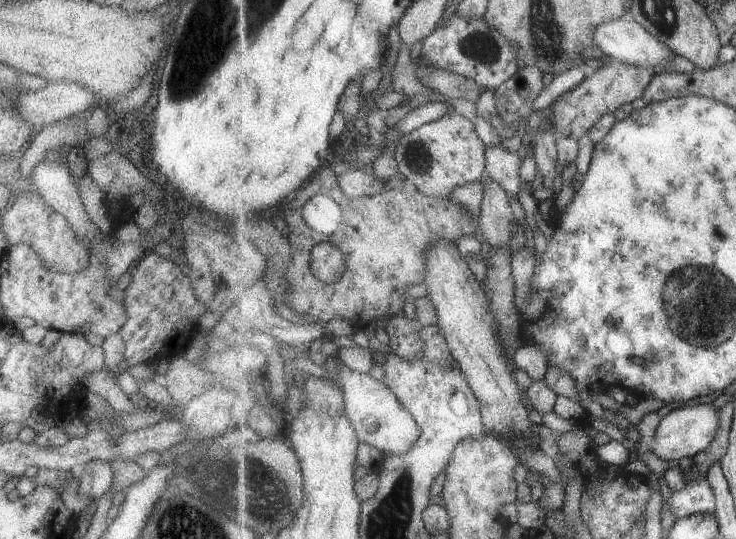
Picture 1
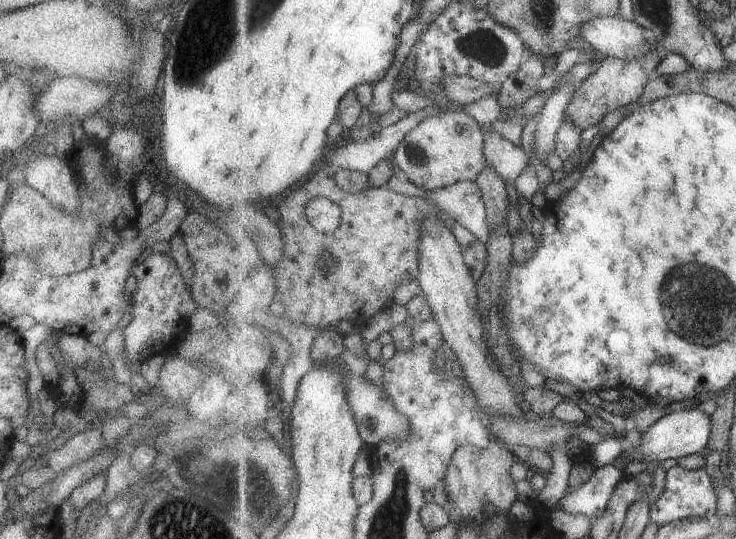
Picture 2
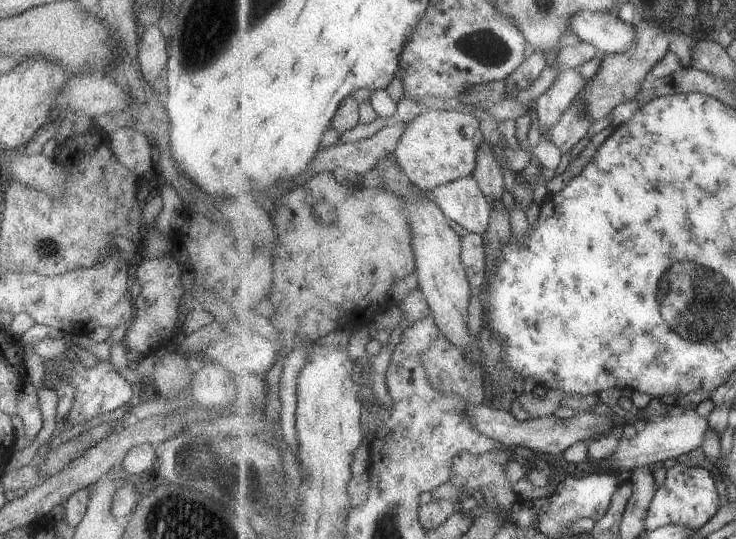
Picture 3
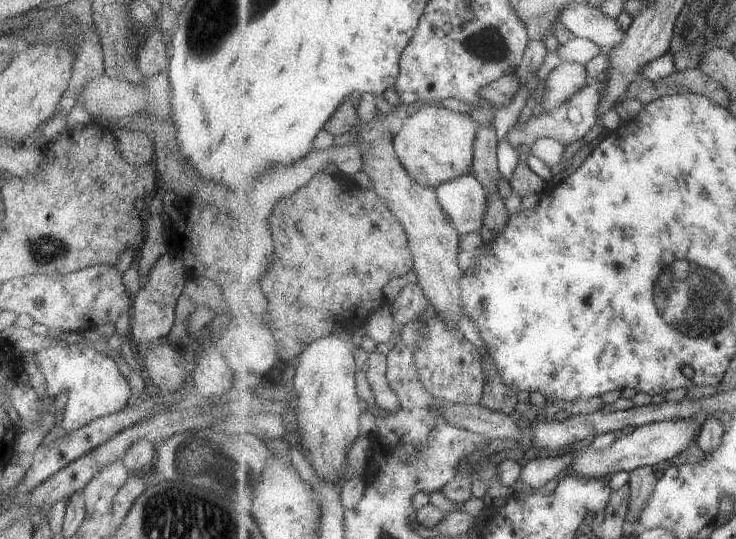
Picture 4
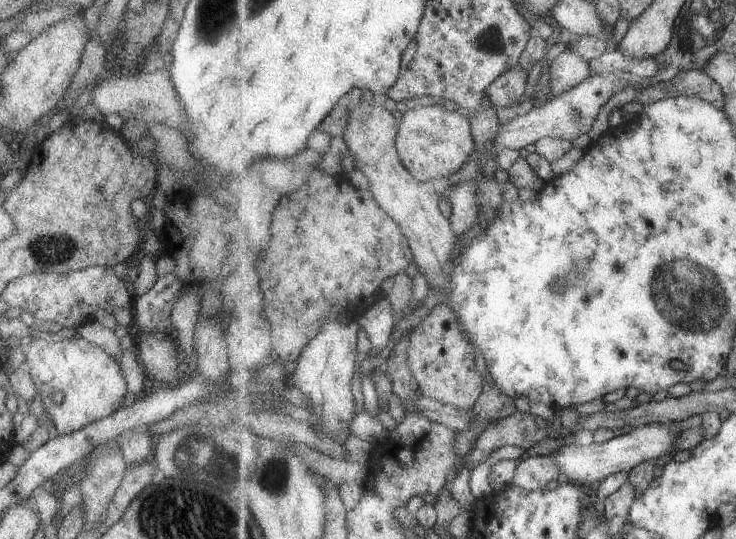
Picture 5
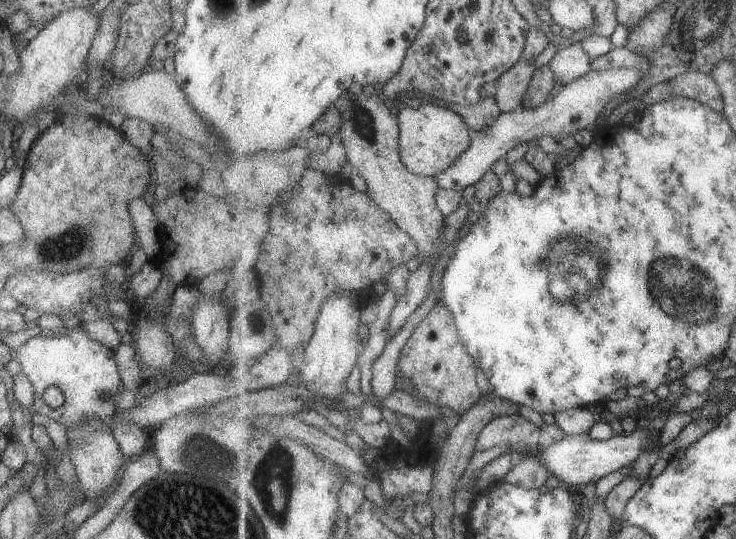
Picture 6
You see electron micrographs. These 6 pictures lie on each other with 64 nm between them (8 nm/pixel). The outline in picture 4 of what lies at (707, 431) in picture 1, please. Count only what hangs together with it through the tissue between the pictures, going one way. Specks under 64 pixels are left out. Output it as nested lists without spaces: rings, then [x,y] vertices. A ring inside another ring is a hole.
[[[692,418],[651,422],[636,427],[631,434],[618,438],[609,448],[603,450],[595,450],[589,443],[583,443],[579,447],[577,445],[576,449],[580,449],[580,452],[573,458],[570,467],[583,478],[609,478],[620,470],[630,473],[642,466],[663,466],[677,454],[696,445],[701,427],[702,424],[697,424]]]

